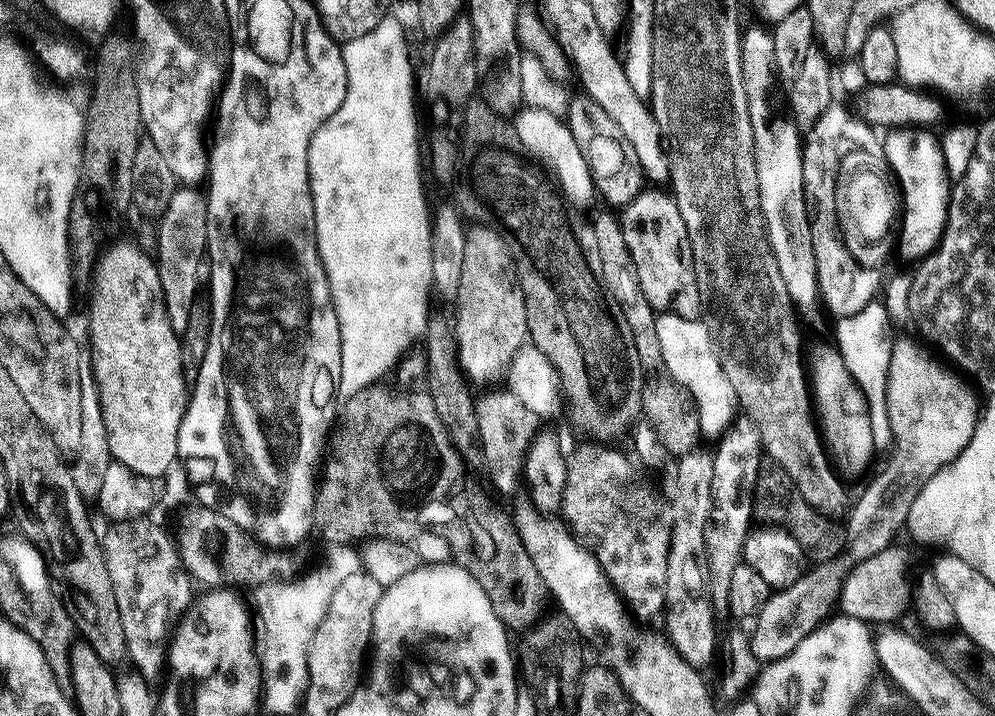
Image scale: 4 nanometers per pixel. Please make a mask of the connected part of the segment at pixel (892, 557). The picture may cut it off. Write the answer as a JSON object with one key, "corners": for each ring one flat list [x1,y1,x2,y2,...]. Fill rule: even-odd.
{"corners":[[891,545,882,551,855,563,844,579,838,602,841,613,858,618,867,624,892,624,910,604,910,584,906,582,908,552,906,549]]}

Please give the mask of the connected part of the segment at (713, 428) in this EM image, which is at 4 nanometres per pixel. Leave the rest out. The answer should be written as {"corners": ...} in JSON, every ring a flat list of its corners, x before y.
{"corners":[[673,312,657,315,656,322,665,370,685,389,696,405,701,437,719,437,727,432,736,420,738,405,734,386,730,386,723,374,722,362,719,360,713,337,700,320,682,318]]}

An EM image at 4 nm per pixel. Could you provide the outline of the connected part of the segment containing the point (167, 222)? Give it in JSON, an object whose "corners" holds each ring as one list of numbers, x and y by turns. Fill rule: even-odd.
{"corners":[[196,186,177,187,159,222,154,256,160,268,164,313,174,331,184,334,188,328,188,315,196,304,196,291,200,288,200,267,206,264,209,232,205,193]]}

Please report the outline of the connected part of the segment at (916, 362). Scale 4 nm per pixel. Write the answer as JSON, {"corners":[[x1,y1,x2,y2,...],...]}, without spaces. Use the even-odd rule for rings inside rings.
{"corners":[[916,344,893,347,886,410,895,447,903,457,892,472,896,472,905,485,913,486,926,483,935,472,954,462,958,454,966,450,978,419,975,394]]}

